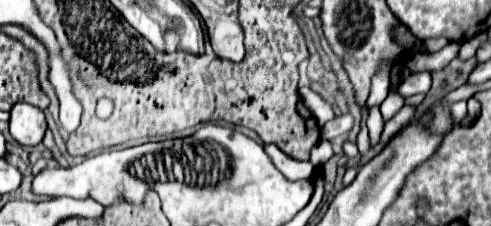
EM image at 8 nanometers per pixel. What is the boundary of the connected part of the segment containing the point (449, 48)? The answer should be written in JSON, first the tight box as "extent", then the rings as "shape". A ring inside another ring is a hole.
{"extent":[406,43,460,73],"shape":[[[448,43],[444,49],[436,53],[412,53],[406,59],[406,67],[414,73],[440,71],[458,55],[458,49],[460,49],[460,43]]]}

